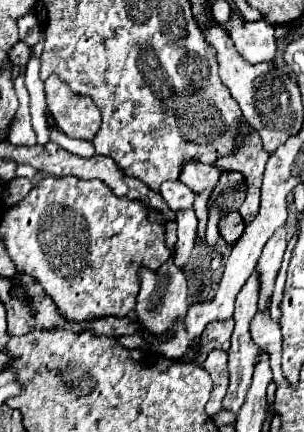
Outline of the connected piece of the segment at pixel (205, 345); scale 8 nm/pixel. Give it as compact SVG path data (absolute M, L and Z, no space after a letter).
M233 319L209 323L201 335L201 353L197 353L195 356L194 364L201 366L207 357L207 353L213 349L229 351L229 339L231 339L233 327L235 327Z

